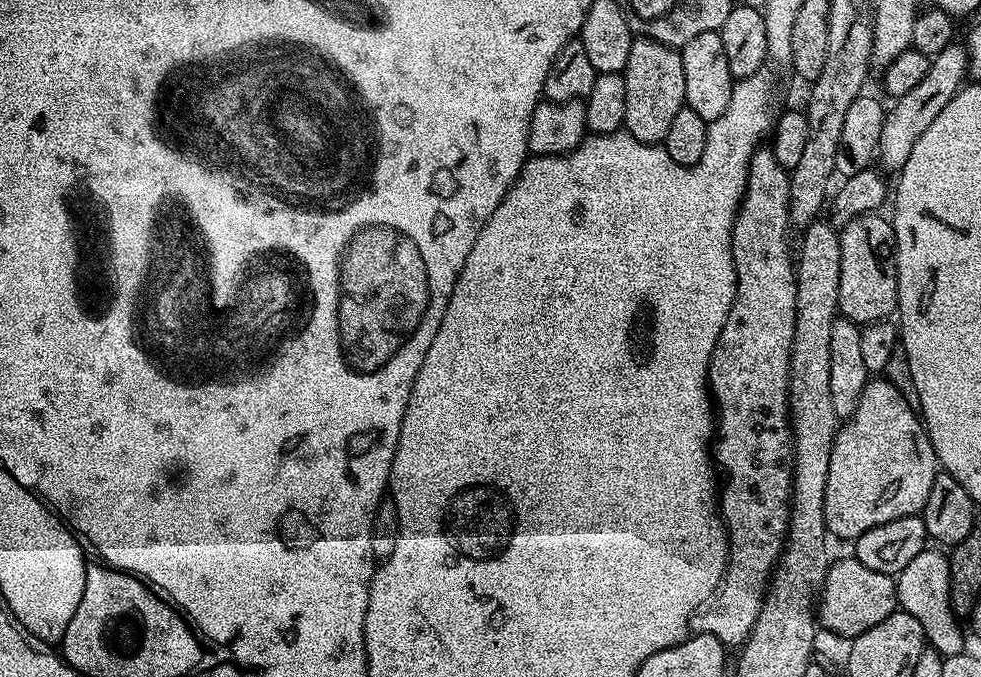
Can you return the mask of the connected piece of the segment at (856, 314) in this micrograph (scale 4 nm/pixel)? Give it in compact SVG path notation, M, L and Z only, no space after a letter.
M879 213L862 215L839 231L839 313L858 326L879 323L898 306L895 236L891 221L882 217Z

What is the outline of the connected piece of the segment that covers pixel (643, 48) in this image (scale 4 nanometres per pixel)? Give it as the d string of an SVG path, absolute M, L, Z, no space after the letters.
M633 39L630 46L630 58L626 58L622 75L626 82L624 128L638 142L659 145L666 138L666 130L670 130L670 122L674 122L674 114L678 114L678 110L685 107L686 78L682 74L682 58L679 51L666 44L659 44L657 40Z

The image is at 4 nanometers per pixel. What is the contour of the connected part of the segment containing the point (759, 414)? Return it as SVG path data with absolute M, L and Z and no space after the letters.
M761 146L756 149L750 158L750 170L744 198L740 201L740 208L736 211L736 221L732 227L732 261L736 267L736 297L730 306L730 314L722 326L722 334L712 351L712 357L708 363L708 386L711 399L714 401L714 464L724 475L724 493L718 496L718 515L724 522L728 534L728 565L724 571L724 577L720 579L720 586L712 593L712 599L694 613L690 625L693 633L705 632L725 646L743 645L749 634L752 632L754 622L764 605L764 596L768 593L768 585L772 579L773 572L780 562L780 554L784 550L784 538L788 535L788 513L792 510L792 462L794 449L792 447L792 429L790 424L790 409L788 406L788 371L790 370L790 354L794 346L794 322L796 321L796 265L794 263L794 252L788 249L788 203L790 202L790 172L774 158L771 147Z

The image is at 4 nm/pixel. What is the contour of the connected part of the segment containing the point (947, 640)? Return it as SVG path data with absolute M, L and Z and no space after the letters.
M925 550L909 562L895 577L896 603L903 611L910 613L924 631L924 639L931 648L947 658L961 655L964 648L964 632L960 629L961 621L950 602L950 566L945 553Z

